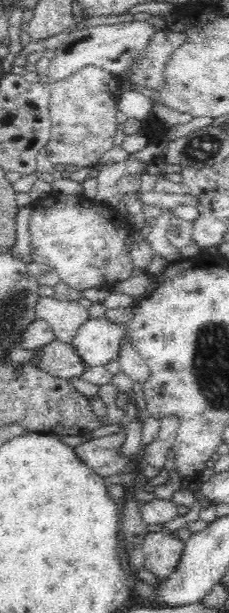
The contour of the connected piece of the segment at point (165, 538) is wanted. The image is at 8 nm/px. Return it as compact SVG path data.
M169 531L149 533L142 547L144 567L156 575L159 581L166 580L177 569L184 547L184 541Z

